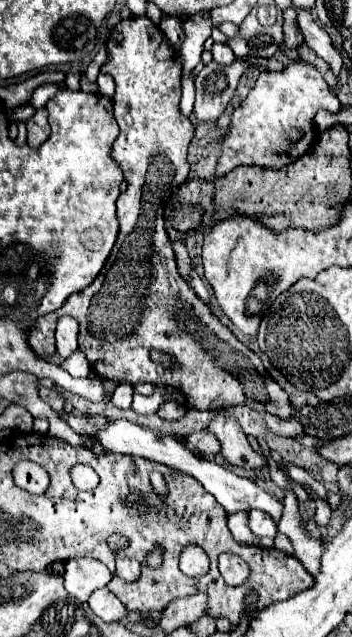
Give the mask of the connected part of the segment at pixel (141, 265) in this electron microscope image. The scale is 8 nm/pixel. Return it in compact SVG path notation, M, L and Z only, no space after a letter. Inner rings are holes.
M130 16L130 18L124 18L120 24L116 24L116 26L112 28L112 32L110 32L108 42L106 42L106 52L108 52L108 60L104 62L102 72L110 74L110 76L114 78L114 82L116 82L116 94L114 94L112 100L114 100L114 116L116 116L118 126L120 126L120 136L116 138L116 144L114 144L114 152L112 152L112 154L116 156L116 162L120 164L120 168L122 168L122 172L124 172L124 178L126 178L126 182L128 182L126 192L122 192L120 198L118 198L120 232L118 232L116 244L114 244L114 248L112 248L112 254L118 254L118 258L116 258L114 262L112 262L112 260L106 262L104 268L102 268L102 272L96 276L96 280L94 280L88 288L84 288L82 292L72 294L56 312L46 314L46 316L40 316L40 320L34 322L34 326L28 330L28 344L30 344L32 352L36 352L38 356L50 356L50 354L54 354L54 330L56 330L57 321L59 317L63 315L72 316L72 318L78 320L78 324L80 324L80 350L88 356L90 368L92 368L100 378L104 378L104 380L112 380L112 382L116 382L116 384L124 384L124 382L126 382L126 384L150 382L150 384L154 384L154 386L164 384L164 386L168 386L168 388L178 390L178 392L186 398L188 408L196 408L196 410L230 408L230 406L242 404L242 406L250 406L250 408L254 408L254 410L258 410L258 412L264 412L264 414L266 414L266 412L268 412L268 414L274 414L274 416L284 418L284 420L292 418L292 416L294 416L294 410L292 410L292 404L290 404L290 400L288 400L286 390L280 388L280 384L266 372L262 360L260 360L248 346L244 346L244 344L210 312L210 308L194 294L194 290L182 280L182 276L180 276L178 270L176 270L176 260L174 260L174 256L172 256L172 244L170 244L170 240L168 240L168 236L166 236L166 230L164 230L164 204L166 204L168 196L172 196L176 184L182 184L182 182L186 180L186 176L188 176L188 168L190 168L190 166L188 166L188 160L186 160L186 150L188 150L188 144L190 144L190 140L192 140L192 136L194 136L194 134L192 134L192 132L194 132L194 126L192 126L190 118L182 116L182 112L180 112L180 78L182 78L180 54L178 54L174 48L168 46L168 40L166 40L164 32L162 32L148 16ZM138 270L150 270L150 272L146 272L144 276L134 274L134 272L138 272ZM152 348L160 348L162 352L168 352L170 356L176 356L176 368L160 368L160 364L152 364L152 360L150 360L150 356L148 356L148 352L150 352Z

